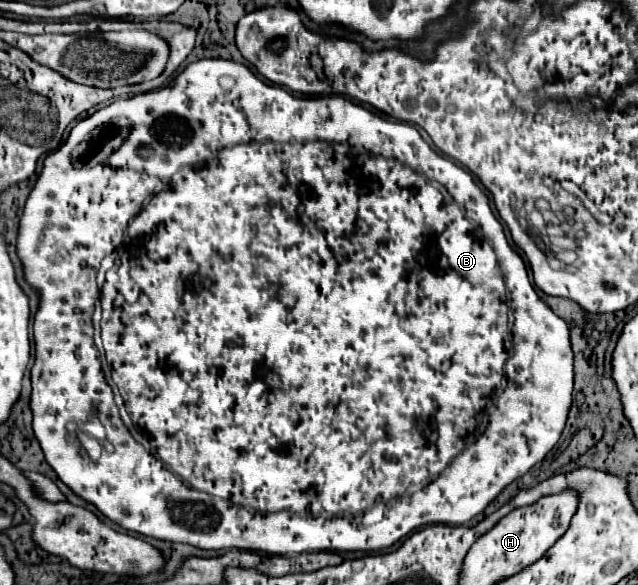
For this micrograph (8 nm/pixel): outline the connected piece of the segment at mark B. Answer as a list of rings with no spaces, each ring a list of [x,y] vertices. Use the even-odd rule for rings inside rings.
[[[198,60],[176,74],[168,86],[120,98],[118,102],[80,120],[72,128],[68,140],[44,160],[44,168],[20,218],[16,254],[22,262],[26,282],[38,292],[38,310],[34,316],[36,358],[30,372],[30,410],[34,414],[34,436],[42,446],[46,462],[74,494],[94,504],[106,518],[124,530],[150,538],[190,544],[204,550],[238,548],[290,557],[314,550],[378,552],[390,548],[400,538],[422,526],[460,526],[482,514],[508,484],[522,478],[534,464],[544,460],[544,456],[556,446],[572,404],[574,372],[568,326],[532,288],[524,260],[510,248],[500,222],[490,210],[489,197],[472,180],[472,176],[454,161],[436,154],[410,124],[380,118],[340,94],[319,97],[290,94],[280,86],[262,82],[244,64],[234,60]],[[126,122],[130,122],[132,130],[124,144],[114,150],[114,136],[110,130],[112,126],[126,126]],[[140,212],[144,212],[142,234],[138,234],[134,242],[126,242],[130,236],[126,234],[126,226]],[[118,244],[126,244],[130,250],[126,250],[126,254],[118,254],[114,262],[114,254],[106,254],[110,254]],[[96,280],[102,287],[100,300],[97,301]],[[108,383],[116,394],[115,387],[118,387],[126,412],[140,432],[146,434],[156,454],[150,454],[150,450],[132,438],[118,414]],[[92,408],[96,408],[106,428],[106,444],[112,446],[104,448],[96,462],[85,455],[76,434],[69,432],[70,429],[79,429],[71,422],[84,420]]]

